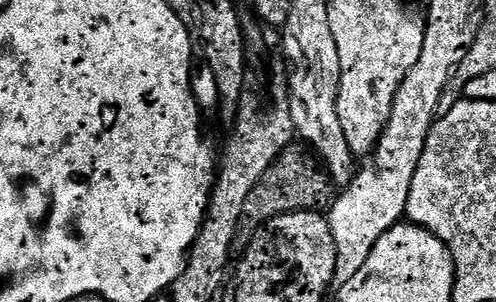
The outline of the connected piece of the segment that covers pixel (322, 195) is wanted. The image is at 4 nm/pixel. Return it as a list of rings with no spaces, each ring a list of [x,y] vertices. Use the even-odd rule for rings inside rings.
[[[293,142],[274,160],[246,199],[243,211],[238,216],[229,261],[234,264],[241,261],[246,248],[250,246],[250,241],[254,240],[254,236],[269,220],[292,211],[314,210],[318,212],[327,209],[335,196],[335,185],[319,157],[312,153],[307,143]]]

